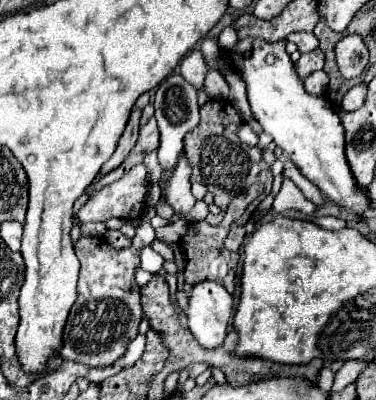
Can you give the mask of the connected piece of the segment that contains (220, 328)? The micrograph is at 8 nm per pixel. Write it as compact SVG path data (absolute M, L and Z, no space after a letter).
M204 281L194 285L188 307L188 329L202 347L216 349L224 345L232 315L234 297L220 283Z

